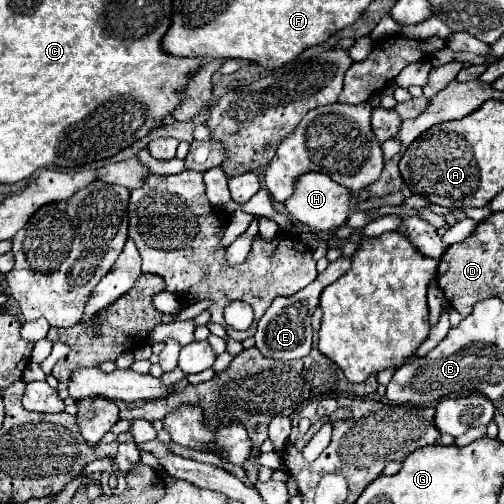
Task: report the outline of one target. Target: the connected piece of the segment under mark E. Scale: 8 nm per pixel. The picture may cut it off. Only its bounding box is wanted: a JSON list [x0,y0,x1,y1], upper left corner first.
[254,257,350,361]

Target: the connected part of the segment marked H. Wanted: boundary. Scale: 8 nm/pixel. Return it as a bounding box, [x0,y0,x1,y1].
[284,173,350,231]

